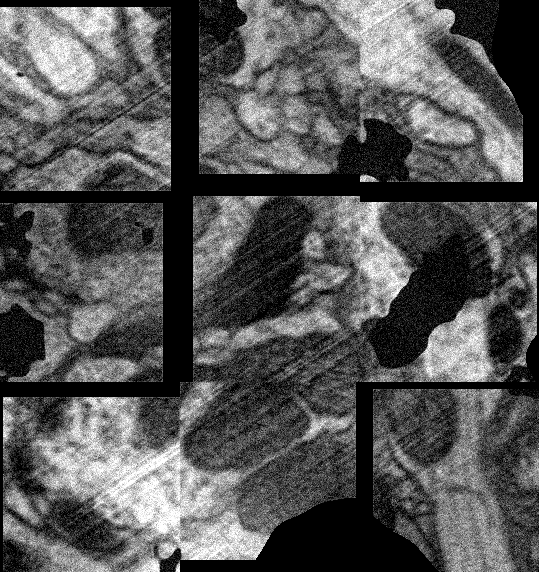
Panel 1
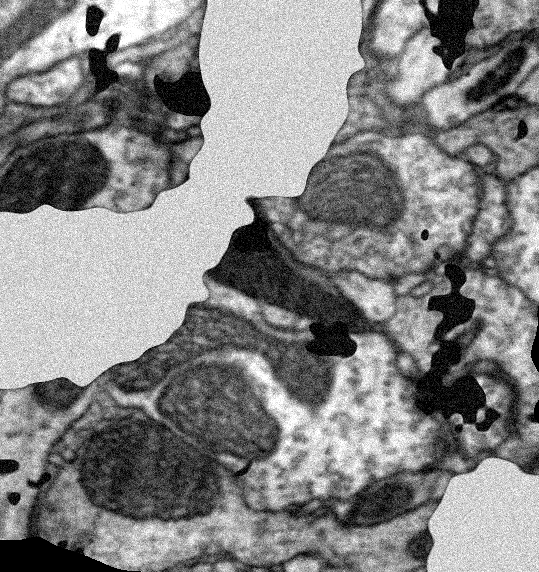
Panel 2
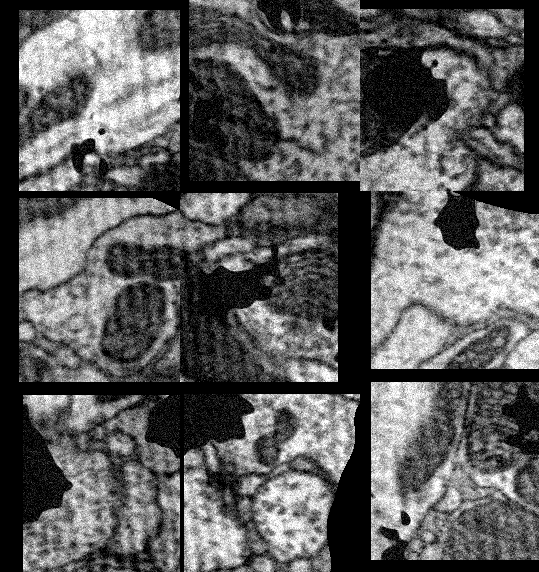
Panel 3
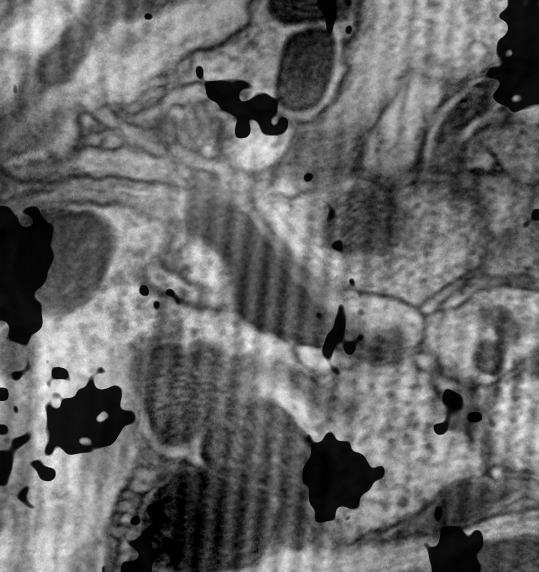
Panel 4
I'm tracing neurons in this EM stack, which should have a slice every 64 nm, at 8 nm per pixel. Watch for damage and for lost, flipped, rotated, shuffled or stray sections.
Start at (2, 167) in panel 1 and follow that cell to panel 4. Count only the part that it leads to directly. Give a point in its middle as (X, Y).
(477, 157)

